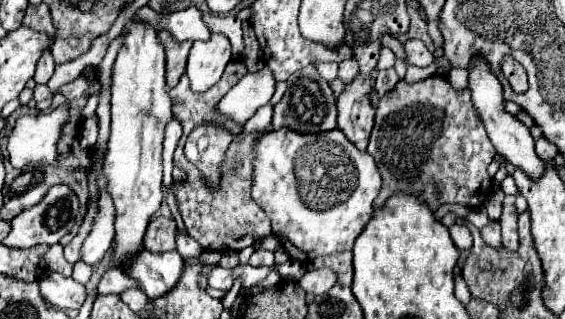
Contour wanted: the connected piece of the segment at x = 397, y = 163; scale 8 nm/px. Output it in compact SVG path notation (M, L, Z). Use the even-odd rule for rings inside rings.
M435 74L415 84L399 80L397 86L379 100L375 114L375 128L371 132L367 152L375 158L375 164L383 176L383 188L379 192L379 198L375 198L375 208L383 206L383 202L397 190L423 192L423 198L433 210L437 210L437 206L441 204L455 204L455 202L465 204L469 208L477 208L487 200L491 192L491 178L487 174L487 166L495 156L495 148L491 146L491 140L479 114L473 110L469 88L455 90L445 76ZM433 184L439 184L441 190L439 200L435 198Z

